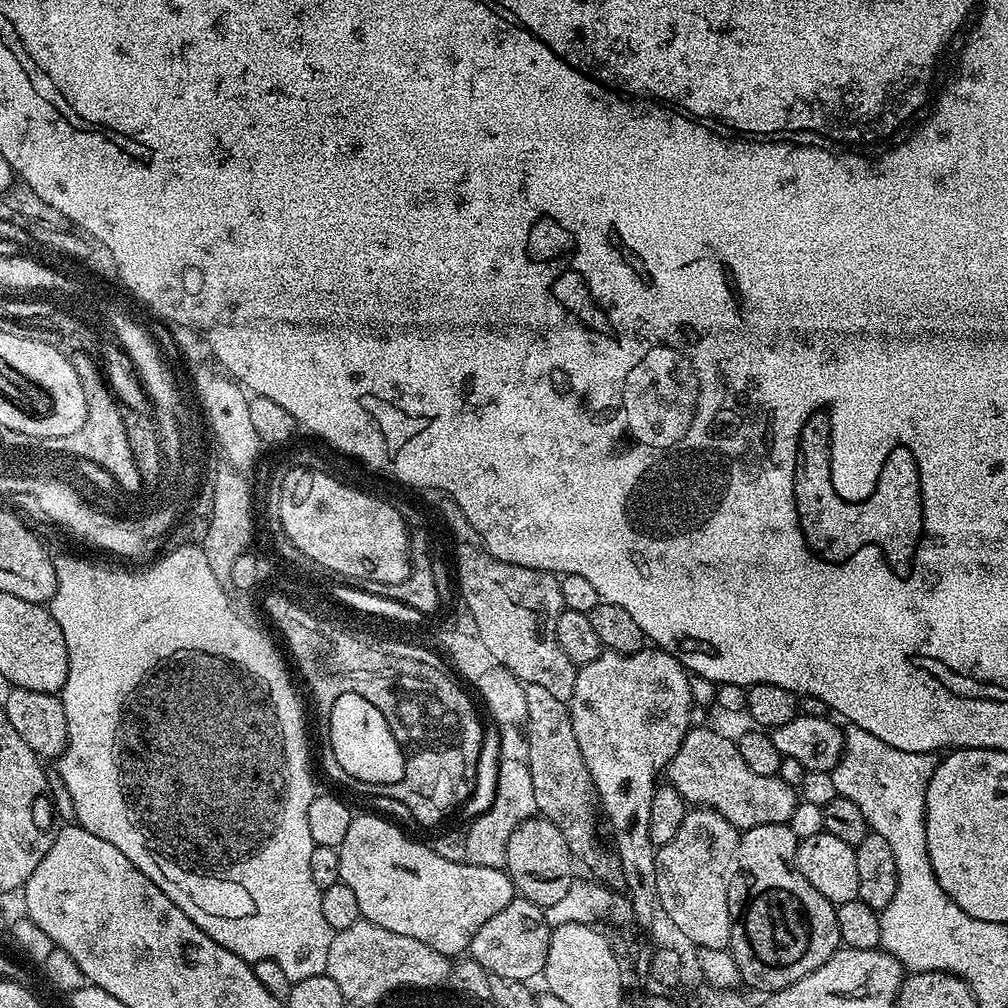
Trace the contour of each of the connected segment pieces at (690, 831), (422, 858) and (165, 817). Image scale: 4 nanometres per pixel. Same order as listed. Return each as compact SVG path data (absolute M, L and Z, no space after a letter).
M693 807L678 834L656 848L658 898L669 924L697 949L729 947L734 912L728 909L728 879L737 867L740 832L722 814Z
M353 815L350 822L350 830L346 830L346 838L342 838L339 846L340 854L340 883L350 886L350 891L358 897L358 910L361 917L368 920L371 924L382 926L382 930L394 930L394 934L406 934L406 938L418 938L418 942L426 942L426 946L430 946L434 950L438 950L444 956L455 958L456 955L467 953L468 943L474 938L474 934L478 934L478 930L489 918L494 918L494 914L498 914L498 910L503 910L509 902L514 899L514 889L512 880L509 878L504 868L487 868L486 866L474 866L467 862L450 862L446 858L439 857L432 847L427 843L419 844L416 840L411 840L407 836L405 829L401 825L379 815L372 816Z
M200 546L181 547L174 549L172 553L161 555L160 559L164 564L157 559L159 568L142 576L96 574L96 572L90 572L90 568L86 568L82 564L74 562L59 564L61 566L60 573L63 574L61 581L67 582L67 586L52 596L50 611L54 622L58 622L58 626L62 626L62 634L66 638L66 646L68 647L68 677L62 689L68 726L68 751L59 757L58 767L74 800L74 810L77 811L76 820L80 827L90 830L90 834L106 838L106 842L118 846L118 850L122 850L122 854L126 854L126 858L130 858L130 862L134 862L134 866L138 870L142 870L142 874L146 874L146 878L150 878L150 882L154 882L154 886L158 886L166 894L166 898L170 898L170 902L174 902L174 906L178 906L178 910L182 910L205 934L214 938L214 942L226 946L226 950L238 954L238 958L249 962L258 960L278 962L278 966L282 966L282 970L286 970L286 978L290 978L293 982L302 978L322 976L326 973L326 957L330 955L333 930L326 922L326 917L322 915L322 898L320 897L322 889L314 886L314 878L310 878L310 854L314 845L310 838L310 825L306 822L306 814L310 814L310 802L318 795L318 788L312 785L312 772L308 769L308 740L304 737L304 712L300 709L300 700L296 697L295 690L292 689L292 680L288 677L287 670L284 669L284 660L280 657L275 642L266 633L259 632L254 625L247 624L232 609L232 604L228 601L226 594L228 592L224 586L219 584L218 579L214 578L214 573L210 570L210 564L207 562L206 554L202 548Z

